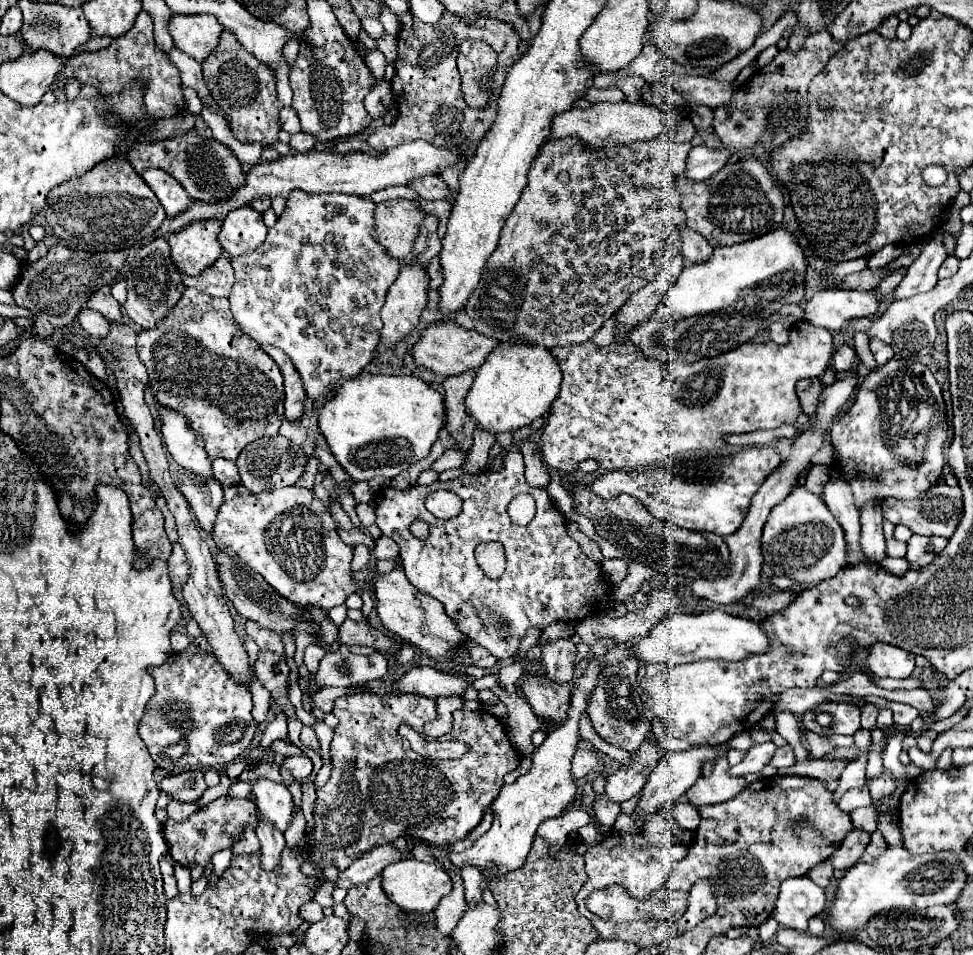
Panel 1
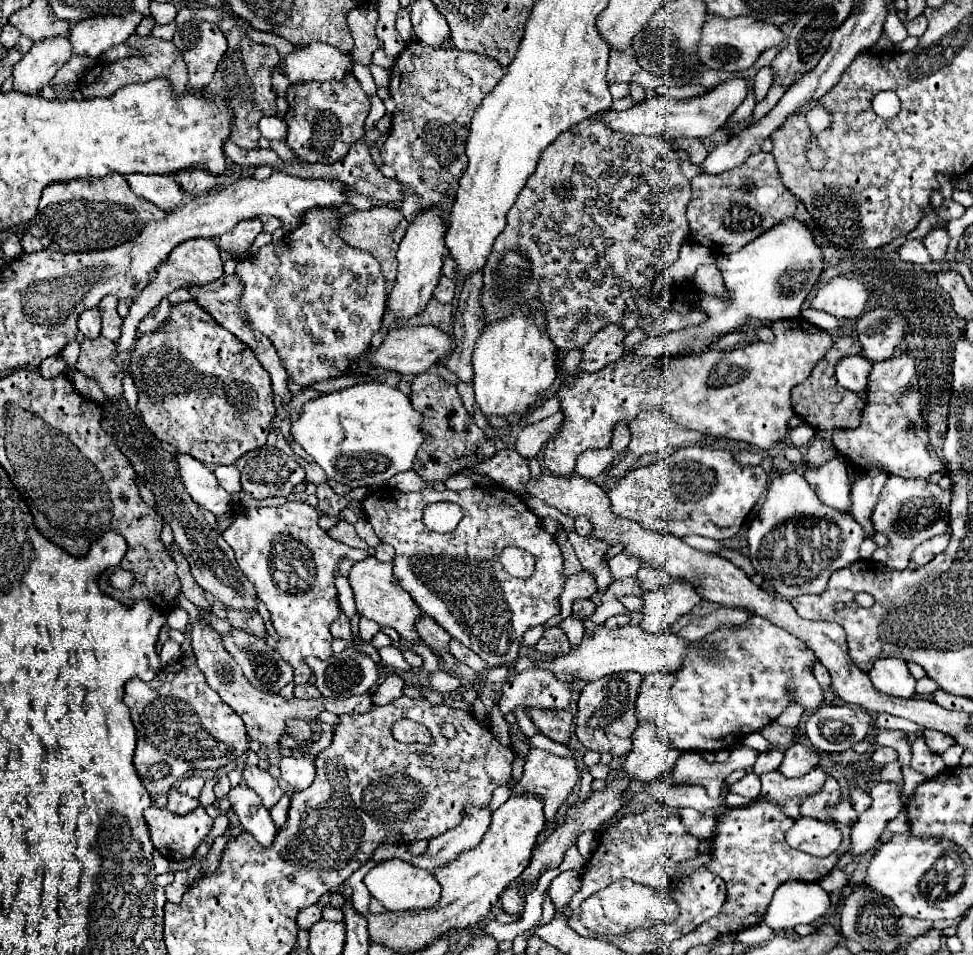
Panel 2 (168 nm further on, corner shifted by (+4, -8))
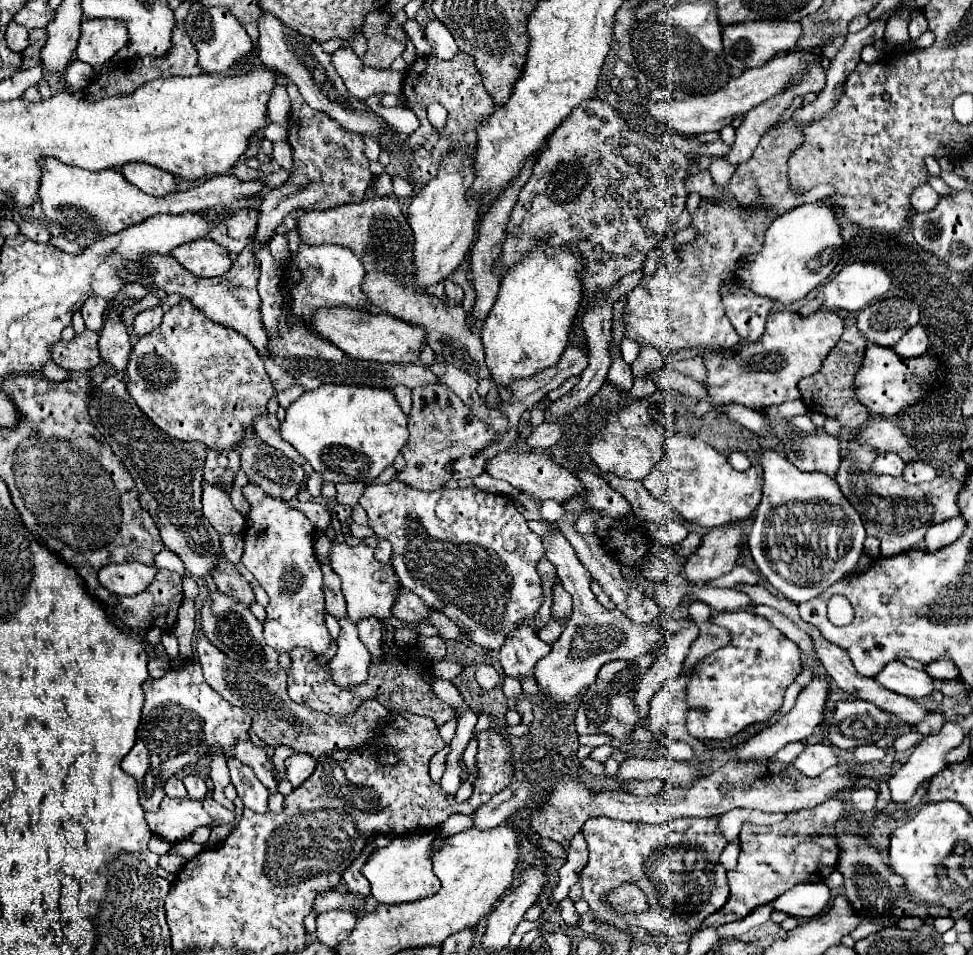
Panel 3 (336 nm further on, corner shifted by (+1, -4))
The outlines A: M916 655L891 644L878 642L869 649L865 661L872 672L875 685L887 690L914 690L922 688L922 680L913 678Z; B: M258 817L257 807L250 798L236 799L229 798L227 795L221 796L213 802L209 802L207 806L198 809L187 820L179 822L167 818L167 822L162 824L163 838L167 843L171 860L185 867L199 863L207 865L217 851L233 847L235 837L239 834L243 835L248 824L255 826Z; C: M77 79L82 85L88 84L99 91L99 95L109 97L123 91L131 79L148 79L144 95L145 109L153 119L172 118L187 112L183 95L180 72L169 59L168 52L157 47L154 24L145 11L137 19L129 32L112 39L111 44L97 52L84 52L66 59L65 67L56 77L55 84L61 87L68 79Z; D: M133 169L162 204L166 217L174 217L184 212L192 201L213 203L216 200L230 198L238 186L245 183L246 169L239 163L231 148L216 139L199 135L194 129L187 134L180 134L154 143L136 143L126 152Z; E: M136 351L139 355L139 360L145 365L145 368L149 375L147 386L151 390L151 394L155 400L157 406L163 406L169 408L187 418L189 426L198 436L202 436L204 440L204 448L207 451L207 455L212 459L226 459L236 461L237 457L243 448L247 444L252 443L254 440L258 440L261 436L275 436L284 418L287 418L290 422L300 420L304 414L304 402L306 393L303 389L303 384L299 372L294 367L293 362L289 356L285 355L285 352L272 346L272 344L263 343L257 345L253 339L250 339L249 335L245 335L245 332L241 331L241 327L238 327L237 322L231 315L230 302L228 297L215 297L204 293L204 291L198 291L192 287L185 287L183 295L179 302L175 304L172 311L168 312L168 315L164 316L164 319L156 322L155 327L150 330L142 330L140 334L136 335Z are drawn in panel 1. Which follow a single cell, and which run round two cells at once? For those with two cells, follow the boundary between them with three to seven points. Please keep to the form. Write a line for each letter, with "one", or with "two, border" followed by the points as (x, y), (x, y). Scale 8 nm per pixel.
A: two, border (873, 676), (892, 678), (911, 677)
B: one
C: one
D: two, border (141, 174), (147, 167), (164, 169), (178, 182), (192, 200)
E: two, border (260, 345), (275, 362), (282, 375), (284, 417)

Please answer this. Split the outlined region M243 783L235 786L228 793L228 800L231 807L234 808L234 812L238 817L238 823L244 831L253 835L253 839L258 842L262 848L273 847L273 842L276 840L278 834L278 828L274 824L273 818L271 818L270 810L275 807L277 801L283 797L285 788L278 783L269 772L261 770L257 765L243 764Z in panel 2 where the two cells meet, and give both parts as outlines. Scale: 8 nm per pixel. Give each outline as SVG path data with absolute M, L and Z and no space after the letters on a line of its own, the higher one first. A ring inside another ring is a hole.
M243 764L243 784L249 786L251 790L259 795L263 806L267 811L272 810L277 804L277 801L283 797L285 788L278 783L269 772L261 770L257 765Z
M240 783L228 793L228 797L243 830L253 835L262 848L273 847L278 828L259 795L246 784Z

